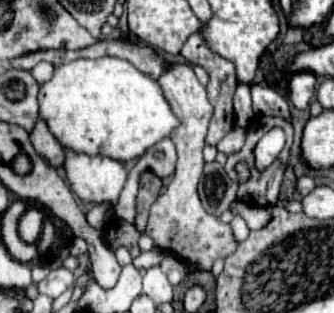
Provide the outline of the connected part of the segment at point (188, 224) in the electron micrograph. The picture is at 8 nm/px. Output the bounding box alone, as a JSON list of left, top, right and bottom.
[145,63,237,271]

